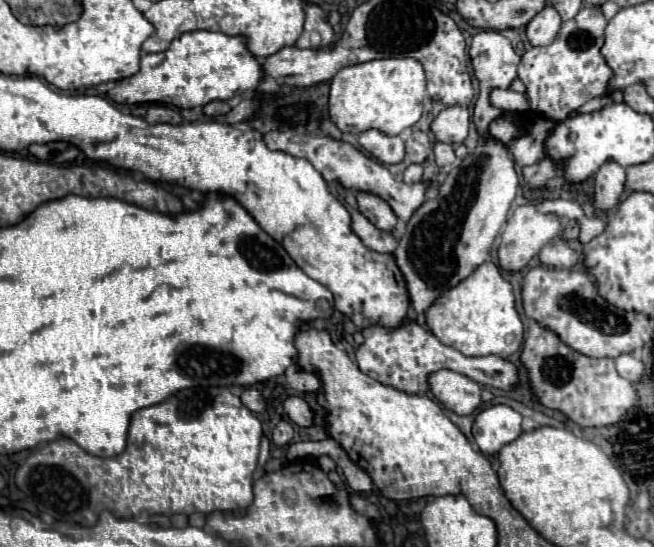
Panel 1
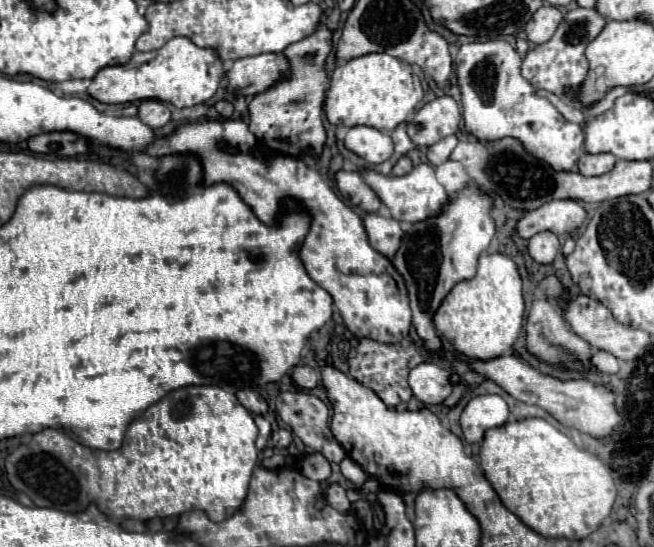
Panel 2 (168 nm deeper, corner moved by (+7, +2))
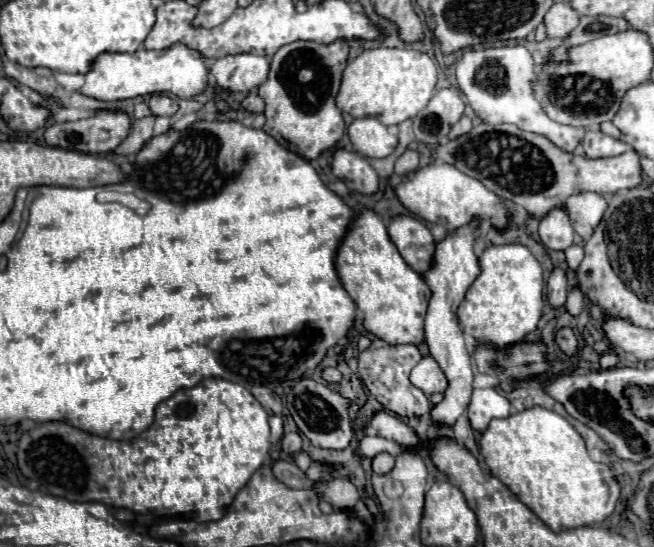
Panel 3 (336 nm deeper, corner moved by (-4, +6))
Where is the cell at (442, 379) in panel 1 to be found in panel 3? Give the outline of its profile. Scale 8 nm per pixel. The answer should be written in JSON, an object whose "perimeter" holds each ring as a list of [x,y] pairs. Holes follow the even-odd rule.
{"perimeter":[[[432,357],[420,359],[420,363],[410,373],[410,381],[414,387],[424,391],[428,397],[432,393],[444,393],[448,387],[448,381],[446,381],[442,369],[438,367],[438,363]]]}

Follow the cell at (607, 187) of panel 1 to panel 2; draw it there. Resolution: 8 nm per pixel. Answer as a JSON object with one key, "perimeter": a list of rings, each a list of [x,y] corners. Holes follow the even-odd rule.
{"perimeter":[[[599,153],[599,155],[581,155],[579,159],[579,171],[585,177],[597,177],[603,173],[609,173],[615,167],[615,157],[609,153]]]}

